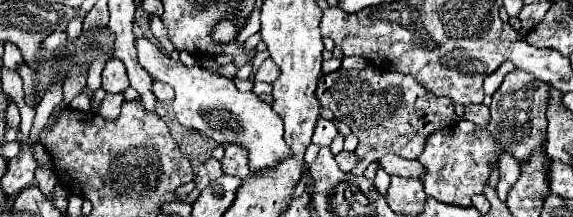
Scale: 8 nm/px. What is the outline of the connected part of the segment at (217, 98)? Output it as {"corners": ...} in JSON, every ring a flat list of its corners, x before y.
{"corners":[[145,37,135,39,135,49,139,65,149,71,153,79,163,81,175,89,173,111,181,125,197,129,217,143,239,143,247,147,251,171,275,165,279,157,287,157,289,147,283,141,283,121,271,109,271,105,259,101,255,93,241,93,227,77,213,75,199,65,187,67,181,61,171,59]]}

